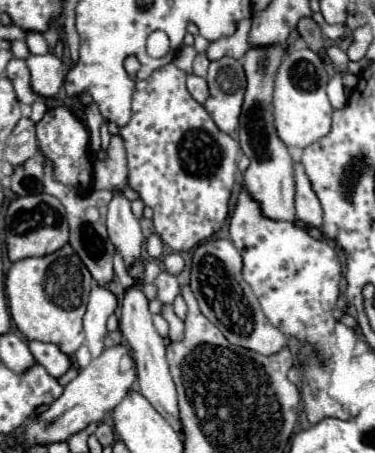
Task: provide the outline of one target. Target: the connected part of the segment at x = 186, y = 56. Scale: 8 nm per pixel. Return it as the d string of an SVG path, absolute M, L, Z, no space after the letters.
M181 47L181 49L177 51L173 63L175 63L179 69L183 69L185 73L191 73L191 63L193 63L195 55L197 55L195 47Z

